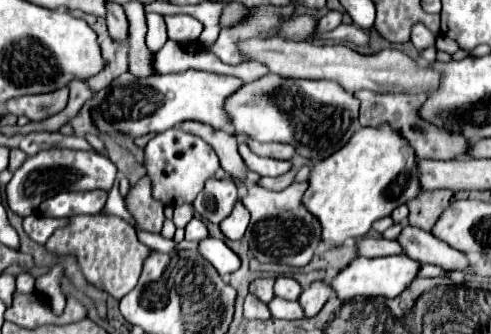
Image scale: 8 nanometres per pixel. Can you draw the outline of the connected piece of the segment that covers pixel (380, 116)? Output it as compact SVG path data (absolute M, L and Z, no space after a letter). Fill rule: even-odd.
M361 89L353 93L361 101L361 111L359 111L359 121L363 127L381 127L381 125L391 125L393 131L397 131L401 137L407 139L407 143L413 147L419 159L463 159L465 149L469 145L467 139L455 137L453 133L443 133L443 129L435 129L435 125L427 125L425 121L419 121L415 117L415 105L423 105L425 93L409 95L409 93L375 93Z

